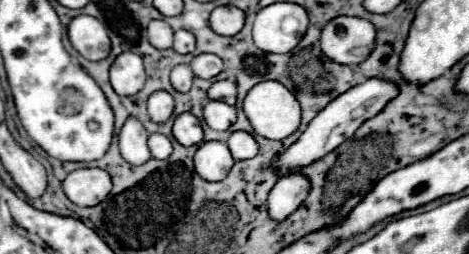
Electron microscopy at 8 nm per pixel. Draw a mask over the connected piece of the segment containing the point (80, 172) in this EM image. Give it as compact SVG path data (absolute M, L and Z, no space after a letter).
M77 169L69 173L63 181L65 195L79 207L91 207L101 203L111 191L109 173L103 169Z

